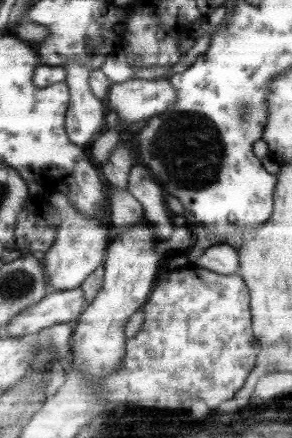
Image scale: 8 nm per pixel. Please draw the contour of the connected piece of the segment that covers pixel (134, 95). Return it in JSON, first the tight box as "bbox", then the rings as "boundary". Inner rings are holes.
{"bbox":[104,77,177,127],"boundary":[[[163,77],[154,80],[129,79],[111,83],[104,100],[116,111],[115,115],[123,127],[126,123],[151,120],[167,111],[177,101],[177,90]]]}

